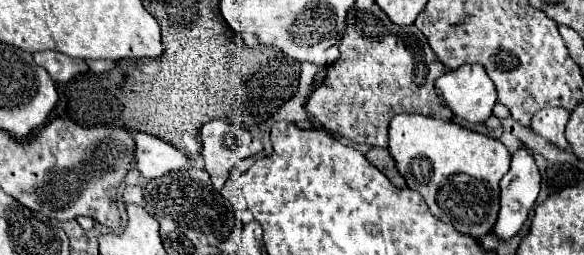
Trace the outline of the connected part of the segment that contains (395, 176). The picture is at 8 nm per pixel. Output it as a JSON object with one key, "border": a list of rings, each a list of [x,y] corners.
{"border":[[[375,147],[375,149],[371,149],[365,157],[367,157],[369,163],[373,163],[379,171],[383,171],[395,187],[399,187],[399,189],[405,189],[405,187],[407,187],[405,179],[401,179],[399,171],[397,171],[397,167],[395,167],[395,161],[393,161],[393,157],[389,155],[387,149],[377,149],[377,147]]]}

